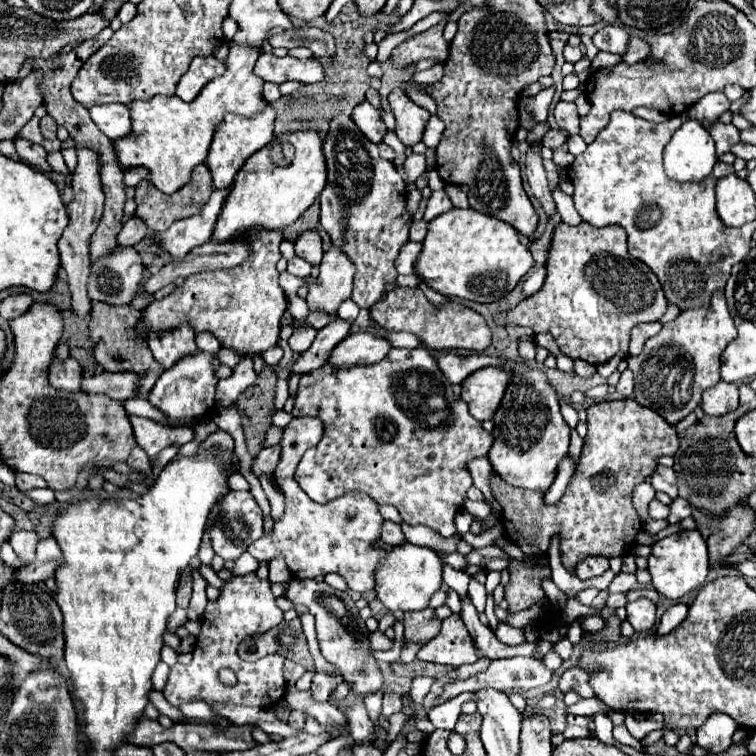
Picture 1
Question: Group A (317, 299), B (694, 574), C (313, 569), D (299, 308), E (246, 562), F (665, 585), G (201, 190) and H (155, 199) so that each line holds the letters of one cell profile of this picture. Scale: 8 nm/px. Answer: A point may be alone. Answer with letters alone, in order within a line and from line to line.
A
B F
C
D
E
G H

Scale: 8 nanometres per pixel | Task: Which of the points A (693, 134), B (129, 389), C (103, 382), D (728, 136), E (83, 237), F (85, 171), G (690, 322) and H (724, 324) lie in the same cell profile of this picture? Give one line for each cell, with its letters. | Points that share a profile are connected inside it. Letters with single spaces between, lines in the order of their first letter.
A
B C
D
E F
G H

